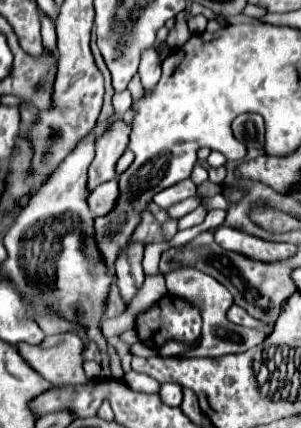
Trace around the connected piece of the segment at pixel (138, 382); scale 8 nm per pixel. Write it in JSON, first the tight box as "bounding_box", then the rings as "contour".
{"bounding_box":[123,370,160,394],"contour":[[[131,370],[124,374],[123,379],[135,391],[148,394],[159,393],[160,383],[145,374]]]}

